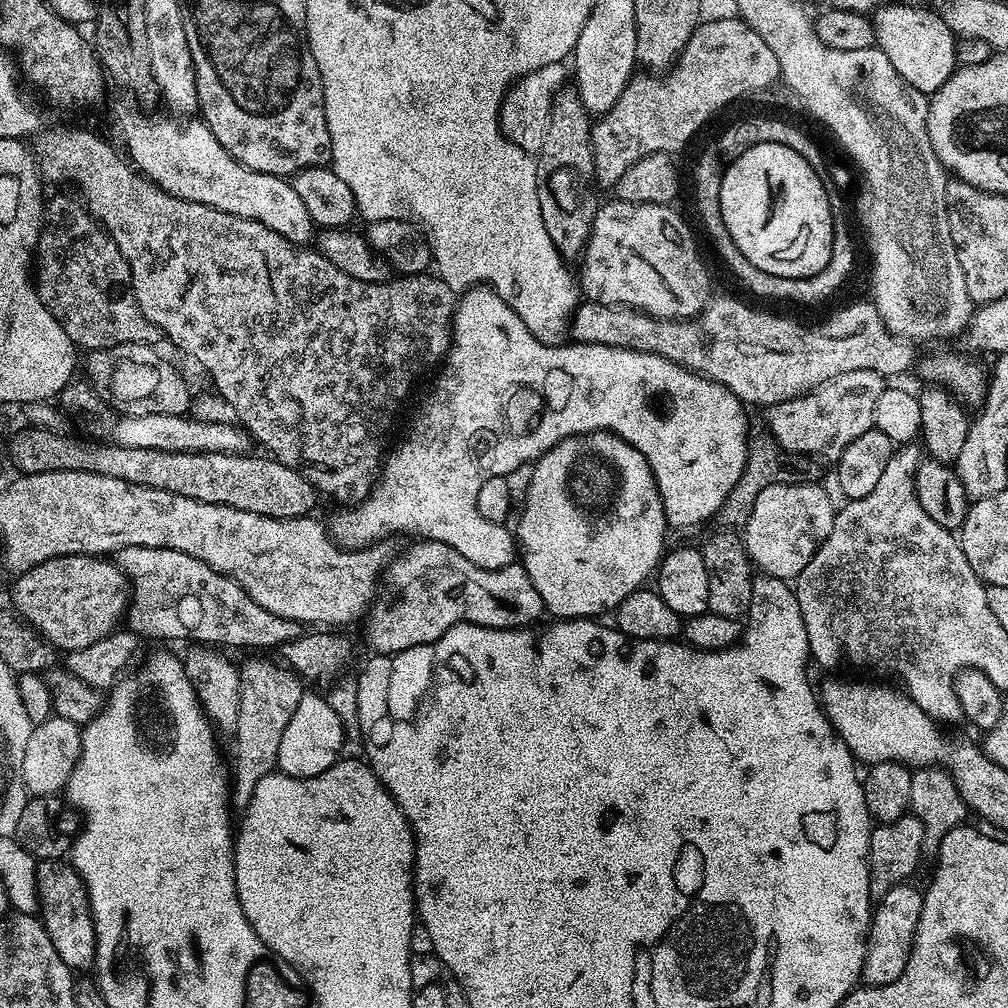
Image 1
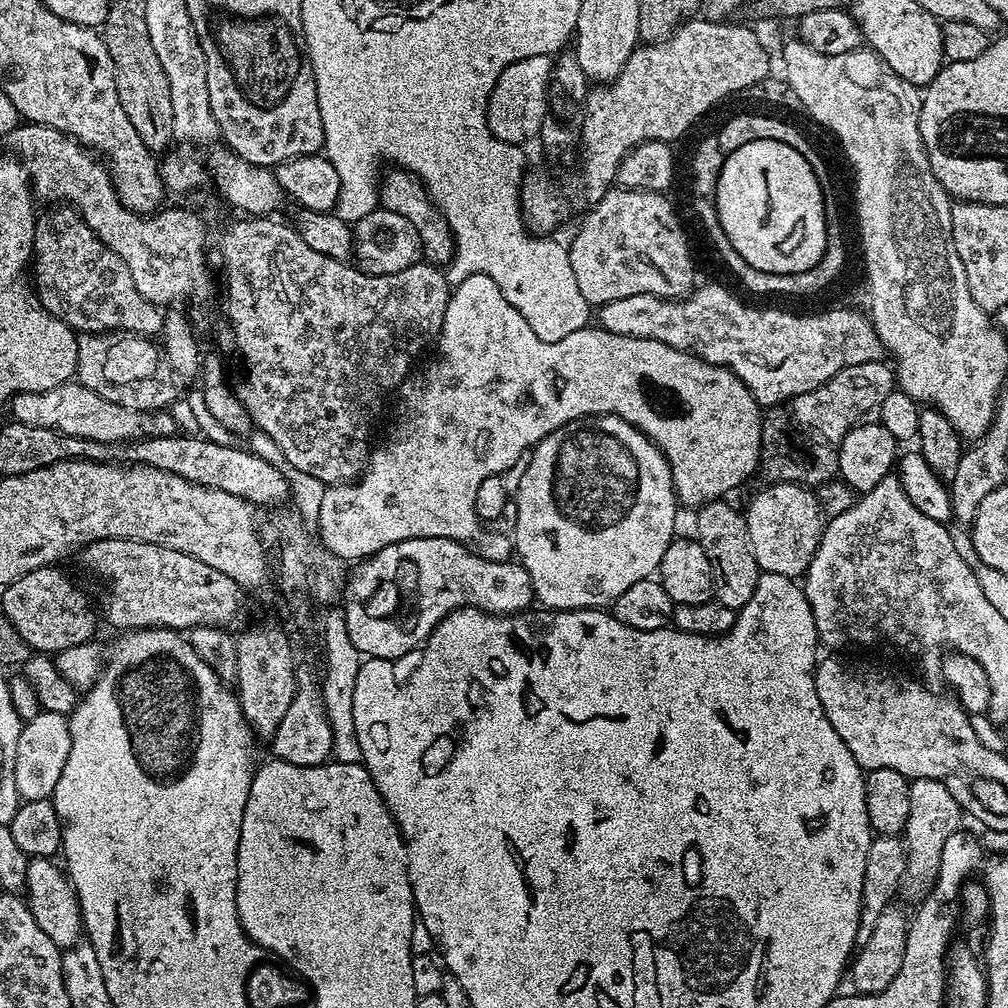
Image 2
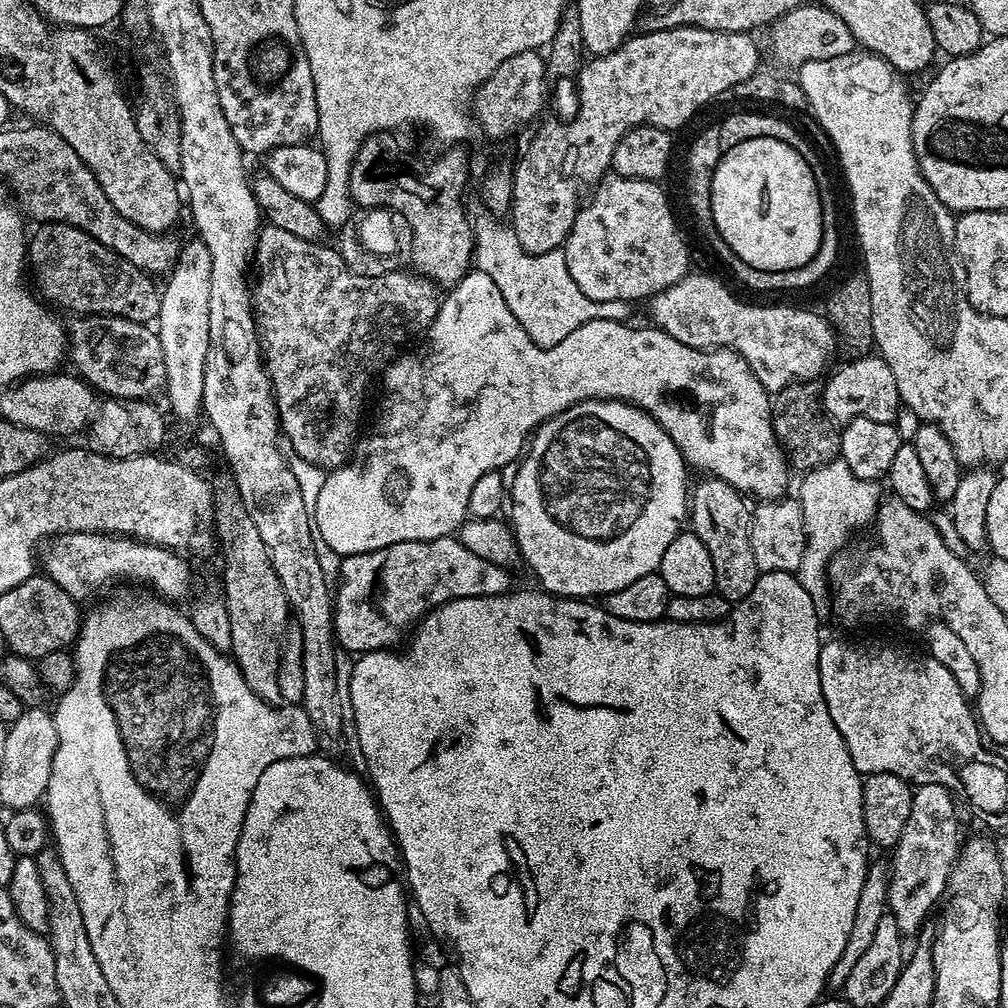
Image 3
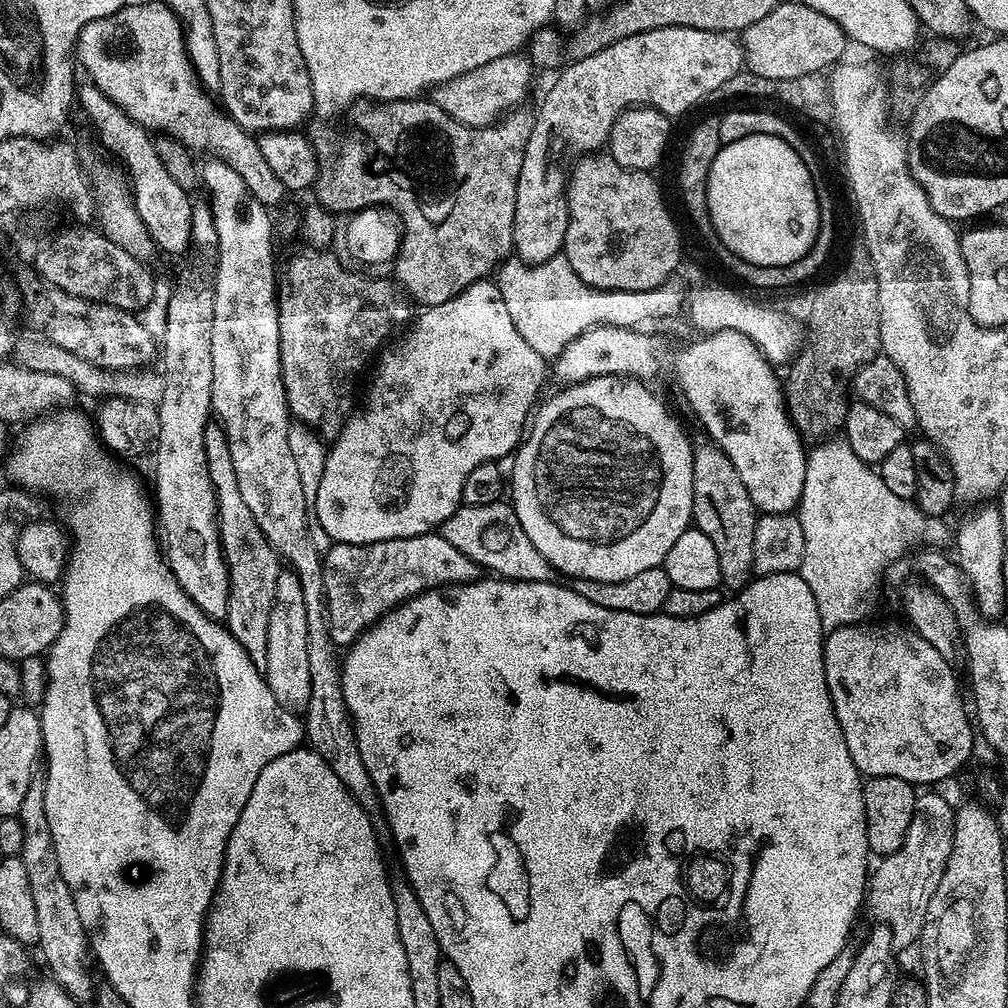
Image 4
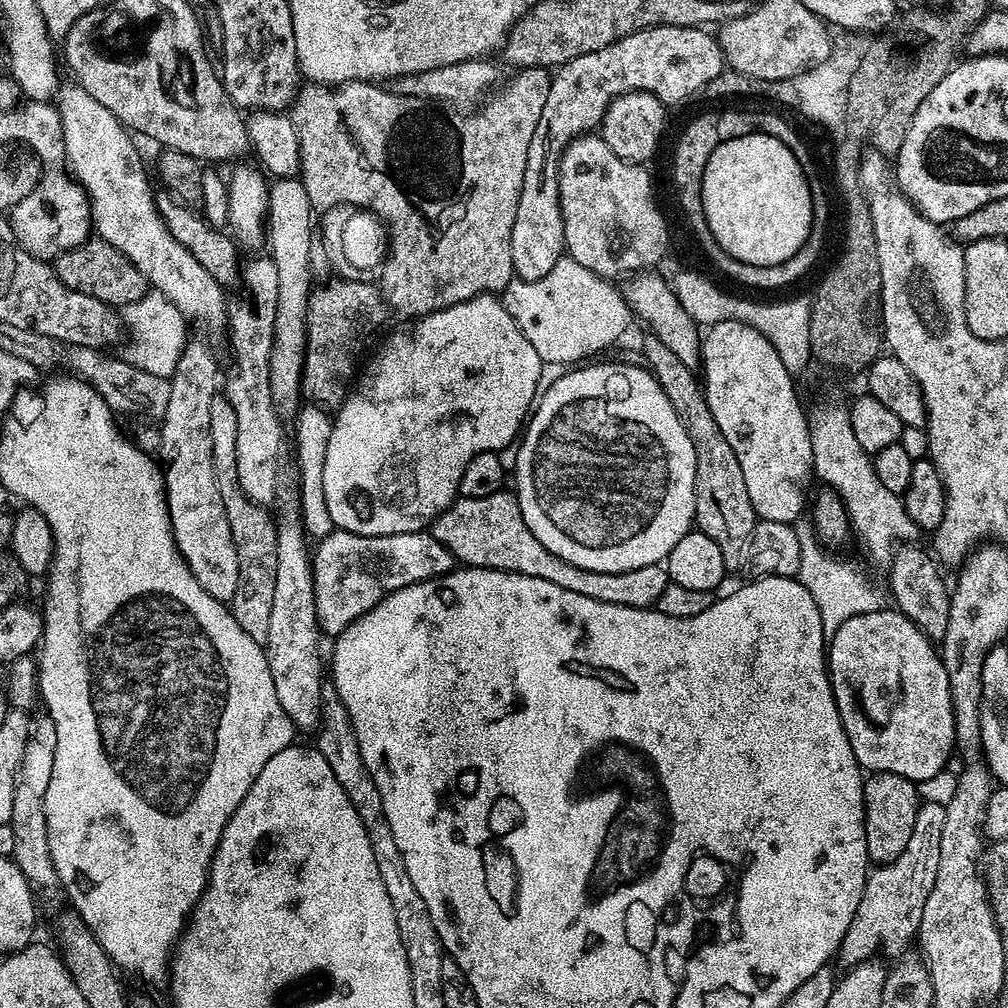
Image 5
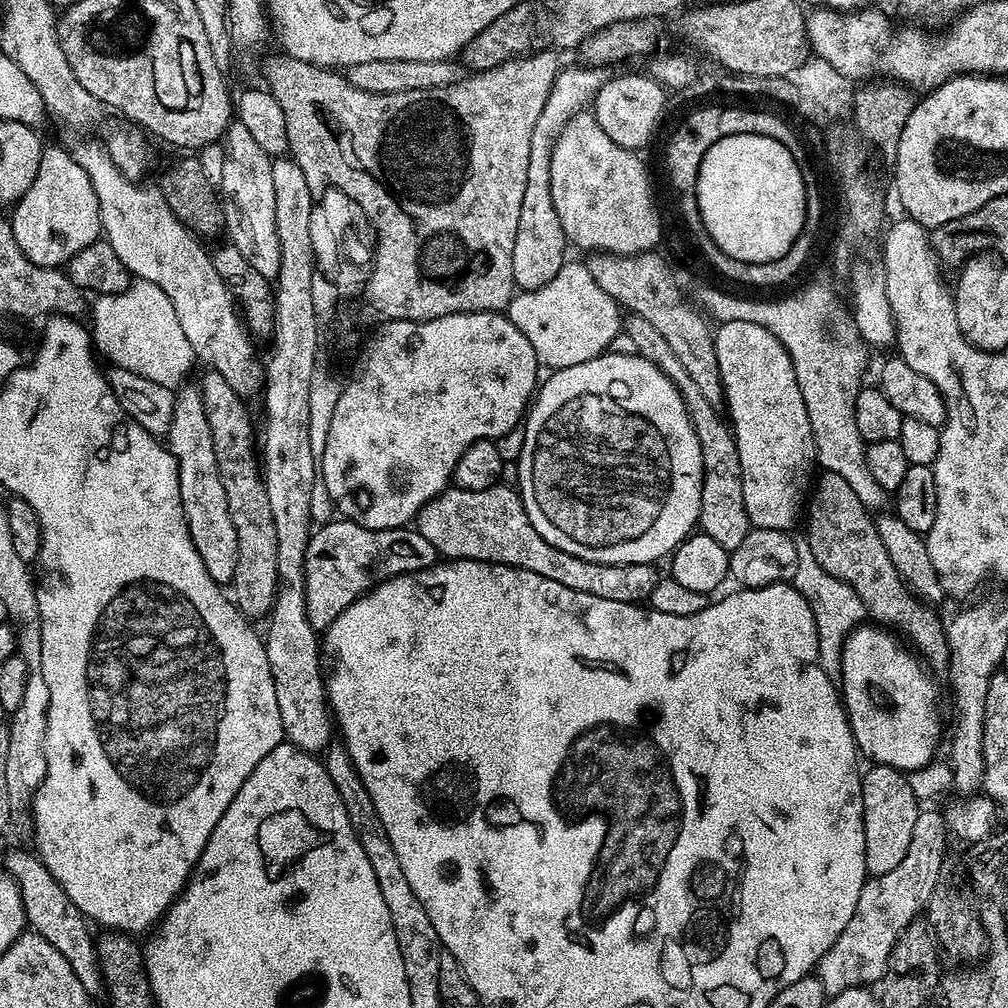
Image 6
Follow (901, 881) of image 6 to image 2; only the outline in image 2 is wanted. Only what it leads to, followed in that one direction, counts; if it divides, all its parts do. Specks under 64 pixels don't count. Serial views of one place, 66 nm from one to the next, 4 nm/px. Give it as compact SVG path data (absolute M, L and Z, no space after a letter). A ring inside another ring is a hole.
M934 778L911 781L908 789L910 818L906 818L906 826L902 833L904 846L908 849L908 861L906 874L900 883L900 892L906 899L919 902L928 897L938 878L938 866L942 866L942 846L946 846L946 838L961 831L962 809L958 806L954 794L950 794L950 790L946 790L946 786L942 786L942 782Z

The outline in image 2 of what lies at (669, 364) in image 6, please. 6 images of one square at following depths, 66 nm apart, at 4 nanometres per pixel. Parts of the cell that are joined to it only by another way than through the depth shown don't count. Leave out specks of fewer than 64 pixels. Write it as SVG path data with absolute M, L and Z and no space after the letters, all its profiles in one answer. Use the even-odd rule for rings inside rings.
M717 498L695 513L694 536L700 541L702 550L706 550L706 558L710 558L714 600L722 606L739 610L752 602L754 590L760 586L761 570L750 546L750 534L744 521L745 513L741 509L739 512L732 504L724 503L728 502Z

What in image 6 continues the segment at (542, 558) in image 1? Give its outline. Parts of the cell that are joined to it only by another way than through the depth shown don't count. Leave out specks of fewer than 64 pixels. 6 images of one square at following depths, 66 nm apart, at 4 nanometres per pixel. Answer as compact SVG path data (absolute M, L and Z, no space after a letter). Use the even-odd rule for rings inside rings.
M609 350L599 356L590 358L590 362L578 362L578 366L566 366L565 368L557 368L551 373L552 377L548 381L539 385L538 391L535 393L534 399L531 401L530 407L526 412L526 419L522 424L522 432L524 428L524 441L520 444L520 458L518 457L518 491L526 514L530 518L530 522L534 526L534 530L538 530L538 534L542 534L542 538L546 538L546 542L550 542L550 546L558 546L558 550L566 550L566 554L574 554L574 558L582 558L586 562L602 562L603 564L656 564L660 559L667 557L676 551L687 536L693 535L694 529L697 527L700 519L700 503L702 502L702 478L704 471L702 470L702 450L698 446L698 434L694 434L694 426L690 424L688 411L684 405L684 400L680 396L679 390L674 386L674 382L670 382L670 378L666 378L666 374L662 374L662 370L658 370L658 366L654 366L654 362L646 362L646 358L628 352L615 352Z

